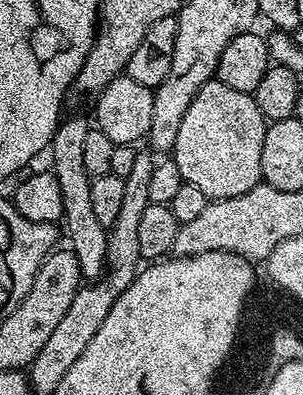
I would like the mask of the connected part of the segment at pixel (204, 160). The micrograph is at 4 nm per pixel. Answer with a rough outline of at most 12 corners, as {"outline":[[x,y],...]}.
{"outline":[[213,78],[170,156],[209,201],[261,183],[255,95]]}

